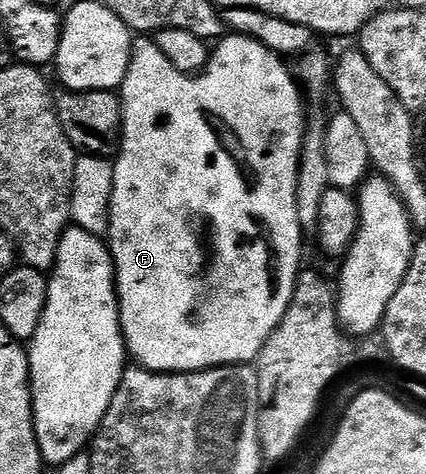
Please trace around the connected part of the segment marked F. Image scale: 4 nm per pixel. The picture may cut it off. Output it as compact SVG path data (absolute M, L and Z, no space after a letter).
M228 33L215 44L214 50L208 56L208 63L204 70L199 73L185 73L174 69L170 61L158 49L155 41L148 37L136 37L132 40L132 60L128 66L128 72L124 82L118 88L120 104L122 105L122 133L120 134L120 151L114 156L114 189L110 201L110 217L108 218L107 242L110 244L112 262L116 268L116 298L120 301L120 332L124 334L124 345L129 356L132 355L137 364L151 371L205 371L211 367L229 367L235 363L255 364L260 351L266 345L270 333L282 321L290 301L294 297L294 285L296 278L300 275L302 264L300 264L300 250L304 247L306 236L300 230L298 221L298 173L300 172L300 154L304 148L304 136L306 134L306 119L304 123L304 99L301 84L297 76L288 72L288 67L283 58L275 55L266 45L258 40L251 39L245 35Z

